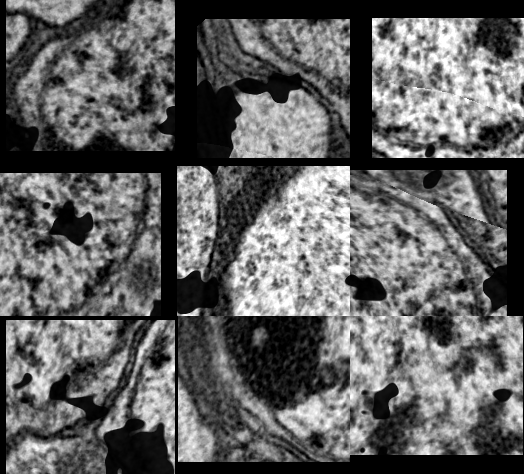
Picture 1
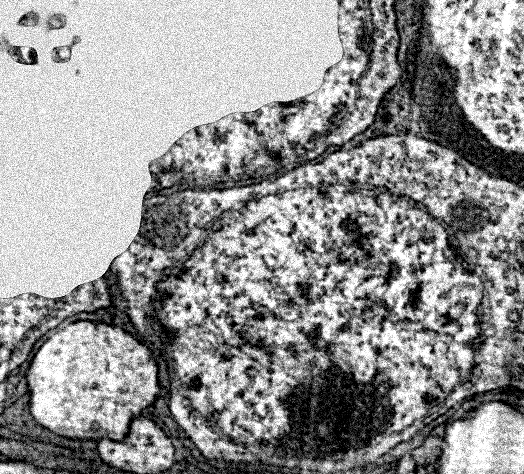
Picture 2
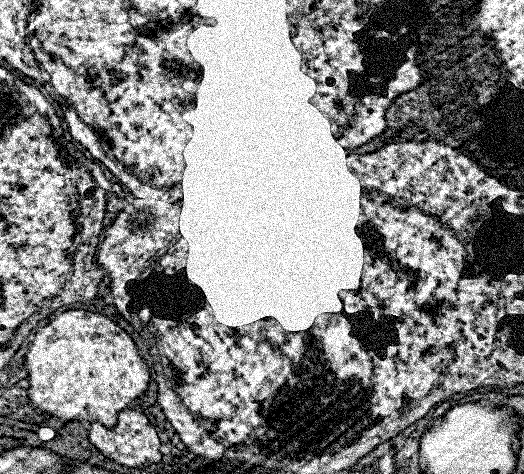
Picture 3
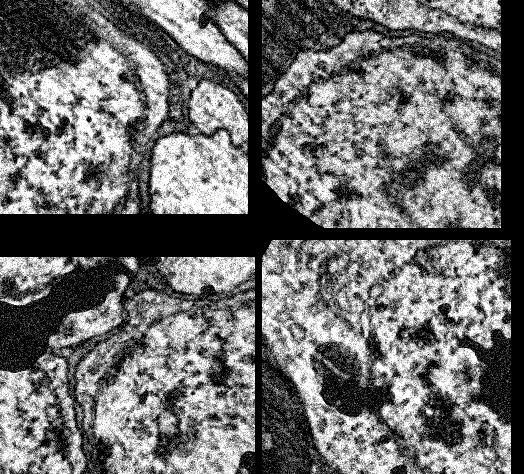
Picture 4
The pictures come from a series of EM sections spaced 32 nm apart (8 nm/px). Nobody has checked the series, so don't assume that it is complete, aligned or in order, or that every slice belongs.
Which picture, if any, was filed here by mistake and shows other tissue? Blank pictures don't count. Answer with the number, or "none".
none

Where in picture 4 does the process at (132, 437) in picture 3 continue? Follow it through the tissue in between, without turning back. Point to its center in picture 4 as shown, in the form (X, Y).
(214, 106)

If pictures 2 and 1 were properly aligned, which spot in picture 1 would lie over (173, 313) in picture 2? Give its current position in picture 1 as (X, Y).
(141, 8)

